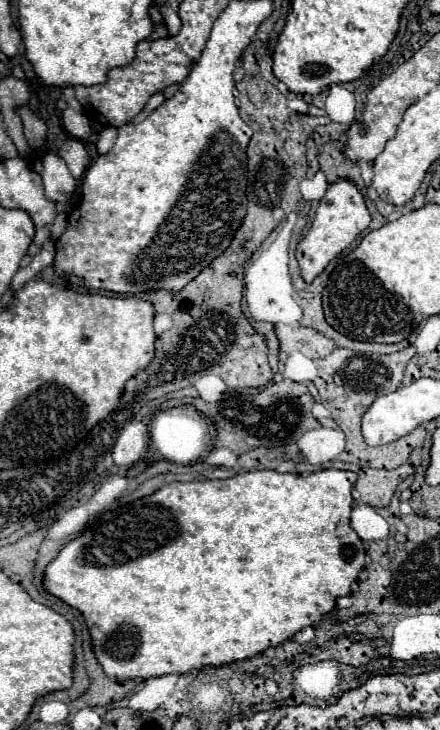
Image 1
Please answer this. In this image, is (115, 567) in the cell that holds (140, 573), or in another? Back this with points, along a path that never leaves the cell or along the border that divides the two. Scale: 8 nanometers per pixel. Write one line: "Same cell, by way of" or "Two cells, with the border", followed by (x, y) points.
Same cell, by way of (129, 569)

